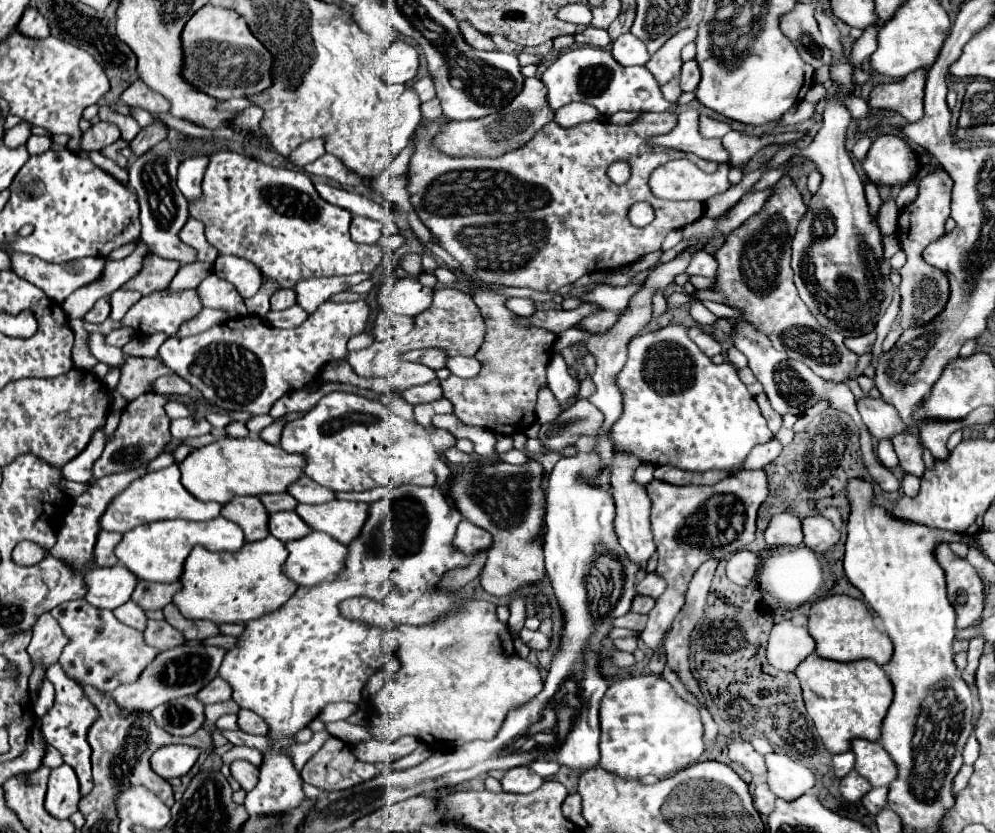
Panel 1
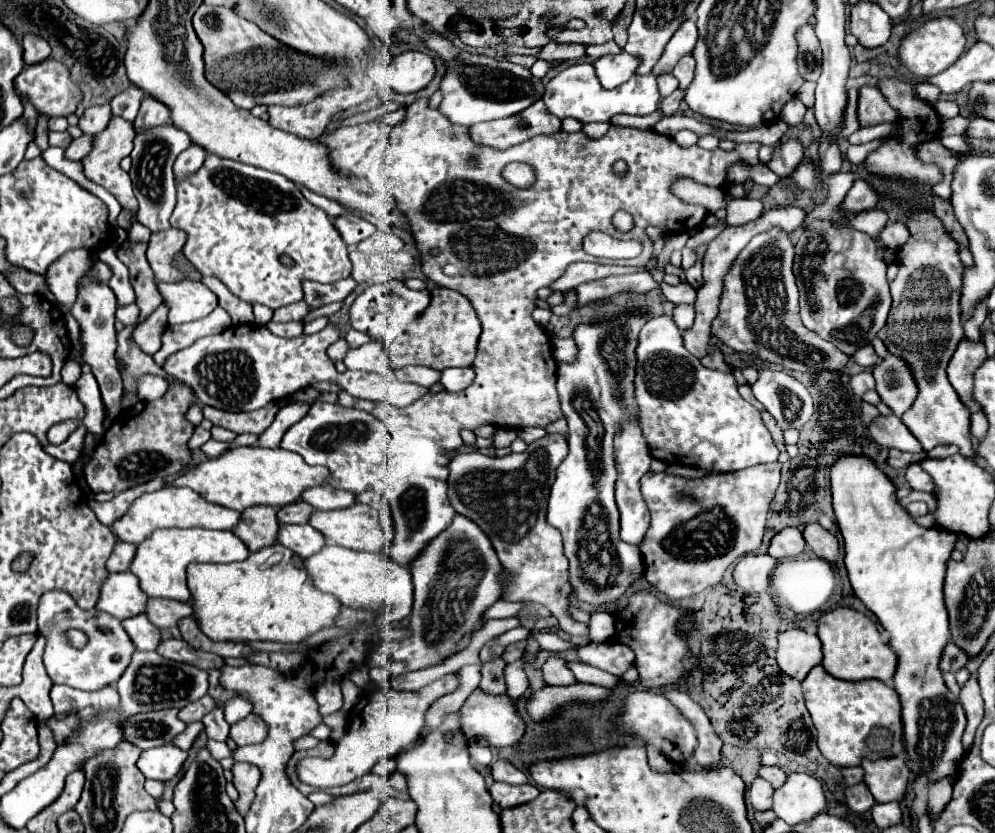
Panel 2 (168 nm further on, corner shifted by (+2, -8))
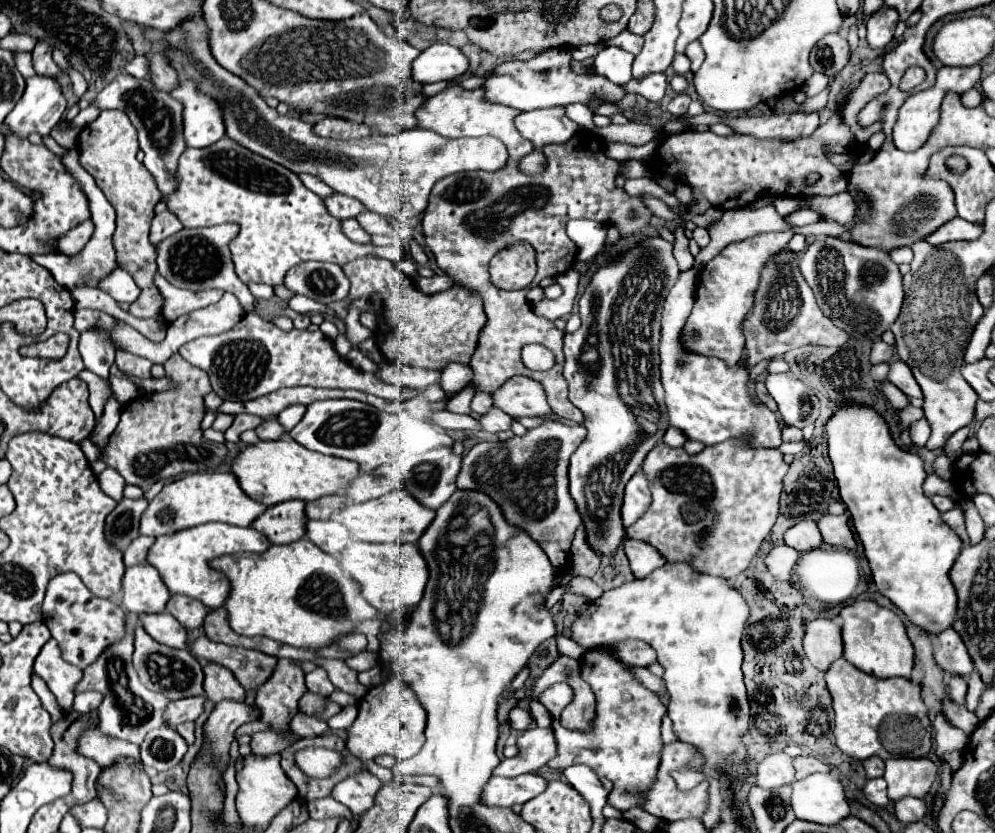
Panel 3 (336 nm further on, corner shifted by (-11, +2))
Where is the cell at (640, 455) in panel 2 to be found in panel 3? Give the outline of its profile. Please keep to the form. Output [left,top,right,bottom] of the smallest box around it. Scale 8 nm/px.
[622,471,650,527]

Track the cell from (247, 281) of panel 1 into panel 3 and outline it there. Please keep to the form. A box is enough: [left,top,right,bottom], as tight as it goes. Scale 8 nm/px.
[156,223,254,313]

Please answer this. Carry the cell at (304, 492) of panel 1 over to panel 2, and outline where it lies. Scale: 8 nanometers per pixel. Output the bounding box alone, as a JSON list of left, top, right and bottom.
[301,485,355,511]

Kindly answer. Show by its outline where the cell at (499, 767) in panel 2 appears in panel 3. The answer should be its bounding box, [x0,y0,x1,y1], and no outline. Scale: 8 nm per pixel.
[494,727,556,777]

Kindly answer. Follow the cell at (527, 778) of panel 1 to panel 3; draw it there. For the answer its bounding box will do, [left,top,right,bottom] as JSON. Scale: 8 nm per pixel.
[480,773,548,807]

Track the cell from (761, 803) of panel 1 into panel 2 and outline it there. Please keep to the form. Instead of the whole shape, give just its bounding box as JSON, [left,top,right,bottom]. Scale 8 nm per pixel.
[749,779,773,811]

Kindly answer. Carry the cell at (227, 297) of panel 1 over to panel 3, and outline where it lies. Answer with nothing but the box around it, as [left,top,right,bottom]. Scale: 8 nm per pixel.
[154,275,224,323]

